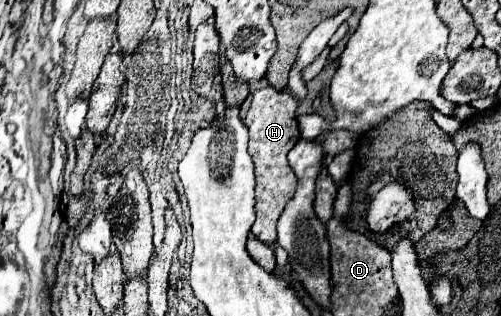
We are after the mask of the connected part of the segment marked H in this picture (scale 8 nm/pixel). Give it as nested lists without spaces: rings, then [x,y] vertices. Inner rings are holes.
[[[265,85],[253,93],[253,101],[245,119],[249,129],[249,155],[253,157],[255,165],[255,213],[257,219],[253,223],[253,233],[263,243],[271,245],[277,239],[275,225],[279,215],[285,209],[285,203],[297,191],[297,177],[287,163],[287,151],[299,141],[299,127],[297,127],[297,101],[289,91],[277,91],[271,85]]]

